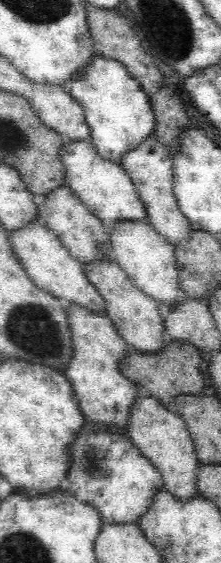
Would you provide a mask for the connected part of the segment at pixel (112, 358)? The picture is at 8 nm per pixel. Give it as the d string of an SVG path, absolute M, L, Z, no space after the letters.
M69 302L64 303L64 309L72 350L61 372L70 382L74 400L83 416L120 431L126 425L130 404L142 392L131 379L122 375L118 367L120 356L125 356L129 347L120 338L115 325L106 314Z

